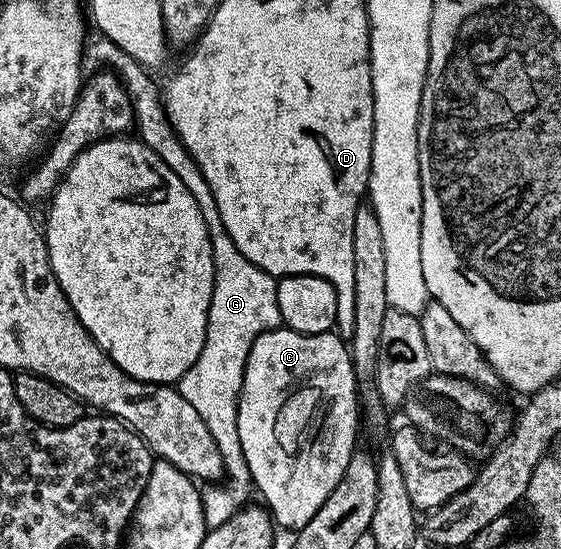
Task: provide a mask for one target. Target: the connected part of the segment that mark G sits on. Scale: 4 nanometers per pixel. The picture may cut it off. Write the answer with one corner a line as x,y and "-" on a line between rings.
95,34
92,40
90,37
86,41
83,50
83,70
87,74
94,74
100,70
114,70
117,73
119,79
123,82
123,87
127,89
135,105
134,127
139,128
139,132
137,132
138,139
142,140
145,146
149,146
149,150
153,150
153,154
157,154
157,158
161,158
161,162
165,162
165,166
169,166
169,170
173,170
173,174
177,174
177,178
181,178
181,182
185,182
185,190
189,190
189,194
193,194
193,198
197,202
197,210
201,210
201,218
205,218
205,226
211,243
213,274
215,275
213,278
213,294
211,295
209,314
207,315
205,346
201,346
201,354
197,358
197,362
193,362
193,366
189,366
189,370
185,370
185,374
179,379
177,387
180,394
185,398
185,402
190,402
193,410
197,410
197,414
201,414
205,426
209,426
209,434
213,434
213,442
217,442
217,450
221,450
227,485
224,488
207,486
201,492
205,522
208,529
216,528
225,522
229,522
229,518
233,518
233,514
237,514
239,509
248,503
247,495
252,495
253,492
249,466
245,462
245,454
241,454
241,438
237,438
239,391
243,385
245,362
249,358
251,343
263,332
280,327
283,324
281,310
277,306
279,280
274,276
270,276
265,270
258,268
253,262
249,262
249,258
245,258
245,254
241,254
241,250
237,250
233,238
229,238
229,230
225,230
225,226
221,222
217,202
213,202
213,190
209,190
209,184
205,182
197,162
191,157
189,150
185,150
185,146
179,141
178,134
173,130
167,112
163,109
160,85
158,83
155,85
154,80
151,78
152,73
136,62
129,54
125,54
125,50
117,47
108,36
102,34

